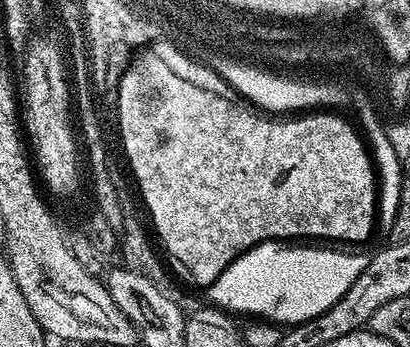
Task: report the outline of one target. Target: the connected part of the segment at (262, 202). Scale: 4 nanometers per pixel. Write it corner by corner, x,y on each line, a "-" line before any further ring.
151,51
140,52
131,58
130,65
123,71
126,81
117,83
117,116
121,119
123,133
122,156
127,157
131,164
131,173
139,184
139,193
147,204
147,213
164,247
197,284
210,287
240,255
265,241
328,237
331,240
328,242
343,243
339,241
363,241
370,235
371,229
373,233
377,225
377,170
360,130
350,120
347,122
335,111
311,111
306,115
280,119
275,115
264,115
254,108
239,109
239,105
227,105
227,101
219,101
219,97
211,97
211,93
199,93
199,89
183,85
179,77
171,77
169,67
162,66
162,55
147,52

